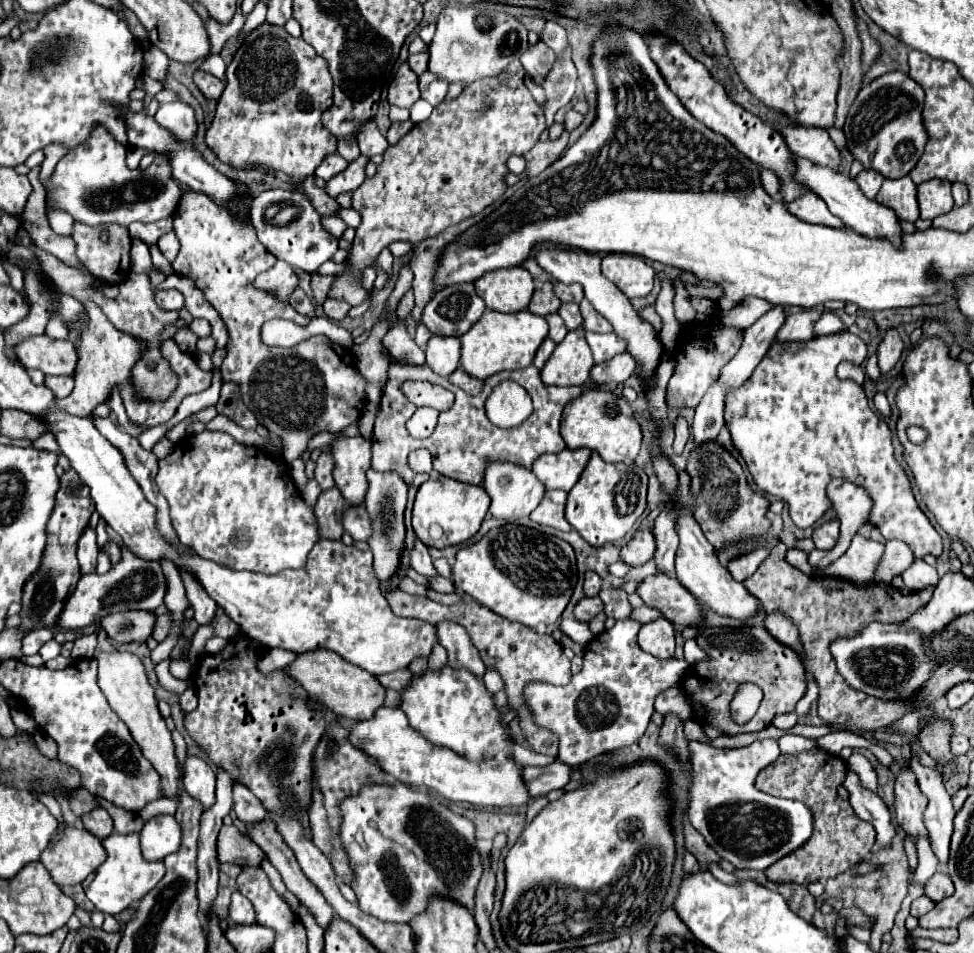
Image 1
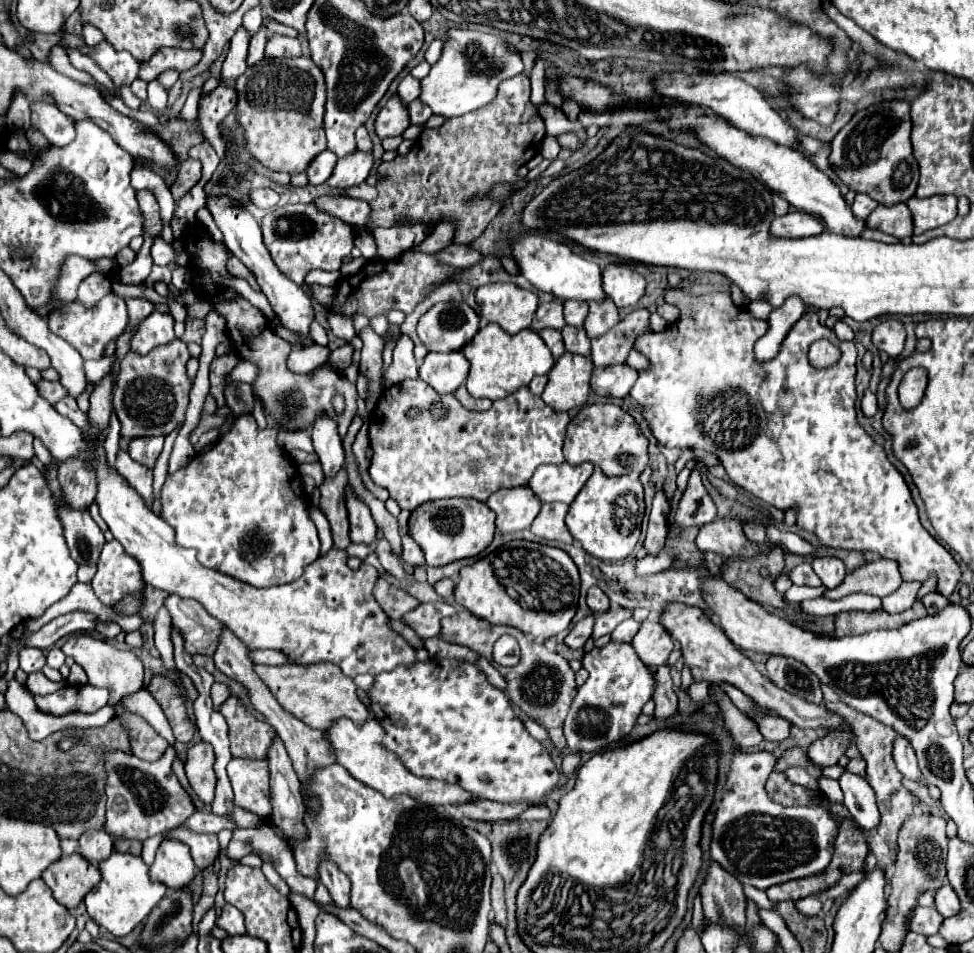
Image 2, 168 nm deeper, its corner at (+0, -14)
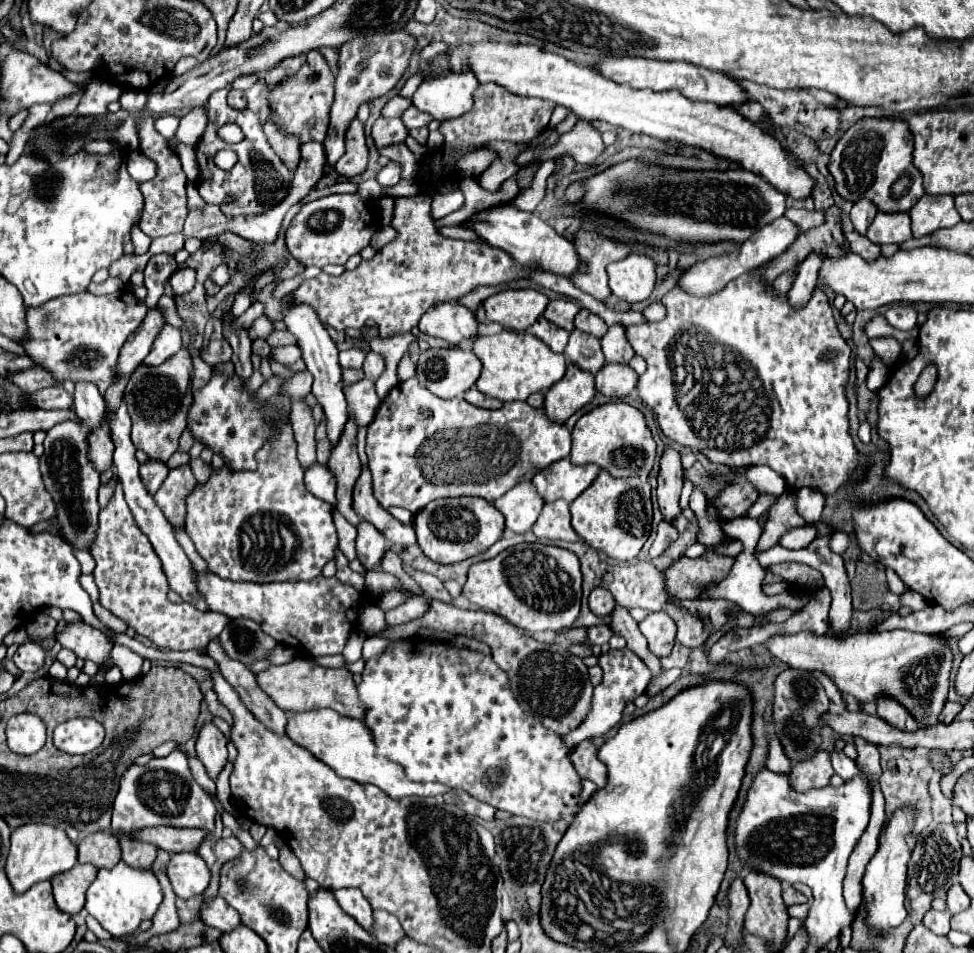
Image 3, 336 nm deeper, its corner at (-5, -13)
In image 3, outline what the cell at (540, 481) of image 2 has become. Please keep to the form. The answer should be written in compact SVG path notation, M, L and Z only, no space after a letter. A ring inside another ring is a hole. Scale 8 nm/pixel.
M563 458L561 462L539 470L533 478L533 484L545 502L553 502L559 498L565 502L573 502L585 488L589 488L599 470L599 466L577 466L569 458Z

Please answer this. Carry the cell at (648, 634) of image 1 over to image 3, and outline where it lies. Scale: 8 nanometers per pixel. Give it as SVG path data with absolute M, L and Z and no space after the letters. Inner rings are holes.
M653 612L639 624L643 636L649 642L649 650L663 658L671 654L671 648L675 644L675 622L665 612Z

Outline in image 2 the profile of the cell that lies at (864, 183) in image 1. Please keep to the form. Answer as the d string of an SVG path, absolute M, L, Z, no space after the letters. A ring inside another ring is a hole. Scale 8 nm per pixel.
M858 193L854 203L852 203L852 213L854 213L856 219L866 219L876 207L878 207L878 203L872 197L868 197L864 193Z

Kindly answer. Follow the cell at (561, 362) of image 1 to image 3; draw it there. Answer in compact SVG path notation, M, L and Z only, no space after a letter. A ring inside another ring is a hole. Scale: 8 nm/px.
M569 362L565 378L561 378L557 386L551 386L547 390L543 408L553 422L565 422L579 408L589 404L593 396L595 396L595 376L585 374L585 370L577 370L577 366Z

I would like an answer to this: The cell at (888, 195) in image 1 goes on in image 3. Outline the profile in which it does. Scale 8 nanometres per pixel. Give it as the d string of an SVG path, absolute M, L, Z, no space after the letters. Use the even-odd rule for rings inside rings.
M877 212L873 224L867 230L867 238L877 244L891 244L891 242L905 242L911 238L911 220L907 212L899 214L885 214Z

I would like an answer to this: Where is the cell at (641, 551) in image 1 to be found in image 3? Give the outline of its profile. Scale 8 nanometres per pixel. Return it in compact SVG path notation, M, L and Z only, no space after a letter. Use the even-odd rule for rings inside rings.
M665 450L661 456L661 472L657 486L657 502L665 522L673 522L681 514L679 494L683 488L683 468L675 450Z

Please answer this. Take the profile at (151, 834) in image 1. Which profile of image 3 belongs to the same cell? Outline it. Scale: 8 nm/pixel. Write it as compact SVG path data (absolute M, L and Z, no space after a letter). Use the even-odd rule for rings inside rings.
M193 852L173 854L167 864L167 876L179 898L191 898L203 894L211 878L203 858Z

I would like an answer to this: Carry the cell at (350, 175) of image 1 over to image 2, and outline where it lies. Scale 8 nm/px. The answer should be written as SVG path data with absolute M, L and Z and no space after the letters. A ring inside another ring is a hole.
M356 149L354 153L338 159L338 163L336 163L336 167L326 183L330 187L348 189L348 187L364 183L370 169L372 169L372 153Z

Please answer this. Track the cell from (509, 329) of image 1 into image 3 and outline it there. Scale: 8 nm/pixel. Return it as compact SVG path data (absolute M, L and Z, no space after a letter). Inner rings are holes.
M503 330L493 336L479 336L473 342L473 354L481 360L483 370L477 380L477 390L497 400L527 400L533 392L547 392L559 382L567 370L563 354L557 354L545 346L545 342L523 332Z

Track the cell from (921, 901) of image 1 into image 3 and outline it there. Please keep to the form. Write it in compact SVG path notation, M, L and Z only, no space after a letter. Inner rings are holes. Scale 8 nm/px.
M929 910L923 918L923 926L935 934L947 934L951 928L949 928L949 918L951 918L951 912L945 910L945 912L937 912L937 910Z

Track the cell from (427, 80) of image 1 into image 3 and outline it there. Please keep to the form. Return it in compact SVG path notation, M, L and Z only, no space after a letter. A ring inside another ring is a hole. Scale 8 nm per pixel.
M409 106L409 108L405 110L405 114L401 116L401 120L403 120L403 124L411 130L411 128L421 128L421 126L427 126L433 118L431 118L429 114L425 114L425 112L417 110L415 106Z

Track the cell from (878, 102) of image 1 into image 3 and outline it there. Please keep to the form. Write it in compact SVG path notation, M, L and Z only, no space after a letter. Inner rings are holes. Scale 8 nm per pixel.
M861 118L861 120L857 120L849 130L845 130L845 134L837 142L835 150L831 152L829 172L835 178L835 188L843 198L847 198L851 202L867 198L867 200L875 202L881 212L907 212L925 194L923 176L913 166L913 134L911 134L909 126L897 118Z

